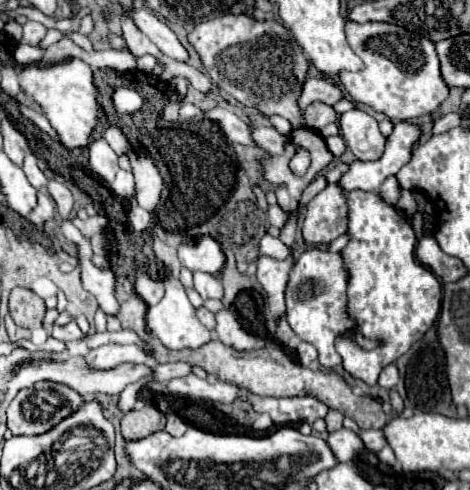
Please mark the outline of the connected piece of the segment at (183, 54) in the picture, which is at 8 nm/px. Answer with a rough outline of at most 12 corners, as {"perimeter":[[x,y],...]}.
{"perimeter":[[145,8],[125,14],[169,58],[189,62],[175,32]]}

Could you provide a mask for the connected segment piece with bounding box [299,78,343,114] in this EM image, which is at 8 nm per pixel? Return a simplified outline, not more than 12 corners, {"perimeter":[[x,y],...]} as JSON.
{"perimeter":[[307,78],[299,110],[315,100],[333,106],[343,94],[333,82]]}

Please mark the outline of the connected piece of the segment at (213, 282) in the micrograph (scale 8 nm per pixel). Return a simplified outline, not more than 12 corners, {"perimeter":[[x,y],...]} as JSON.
{"perimeter":[[193,272],[203,298],[221,298],[223,284],[213,274]]}

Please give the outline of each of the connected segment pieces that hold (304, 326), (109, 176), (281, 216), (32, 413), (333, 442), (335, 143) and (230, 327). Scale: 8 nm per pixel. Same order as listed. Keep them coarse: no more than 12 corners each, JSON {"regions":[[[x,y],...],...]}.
{"regions":[[[305,250],[285,300],[291,330],[341,364],[335,338],[353,328],[341,254]],[[99,138],[89,146],[89,168],[105,182],[117,174],[117,154]],[[275,204],[269,206],[269,222],[283,228],[287,214]],[[55,382],[21,390],[7,426],[37,436],[69,418],[83,396]],[[347,428],[329,434],[327,444],[339,462],[351,462],[365,448]],[[341,136],[325,138],[327,148],[339,158],[345,152]],[[231,310],[215,312],[215,338],[235,350],[253,350],[257,338]]]}

